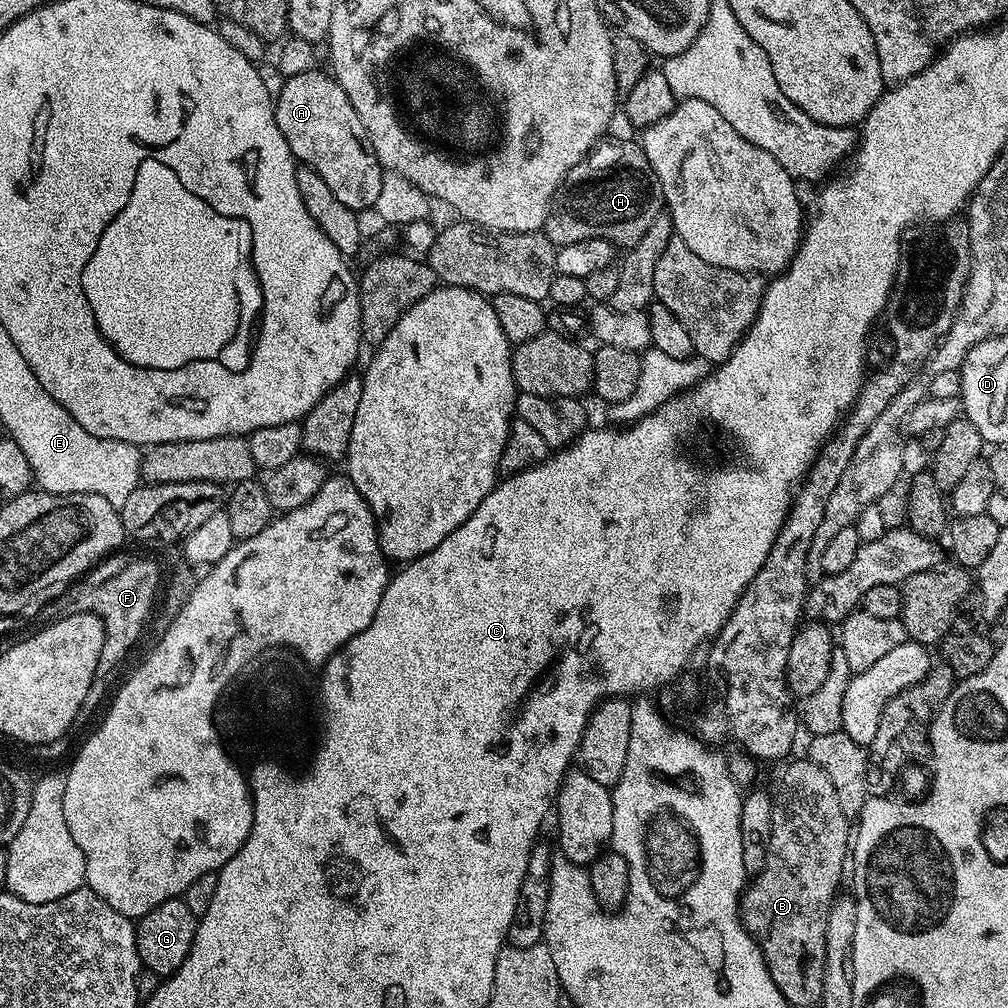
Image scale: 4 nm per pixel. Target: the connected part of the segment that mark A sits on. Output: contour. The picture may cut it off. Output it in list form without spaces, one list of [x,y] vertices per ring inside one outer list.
[[[320,71],[294,74],[283,81],[284,85],[281,86],[280,93],[277,91],[274,96],[278,130],[282,130],[282,138],[286,138],[297,161],[318,170],[318,175],[325,180],[326,186],[330,186],[330,191],[334,193],[334,198],[338,198],[338,202],[357,210],[375,209],[378,194],[382,190],[385,169],[380,167],[370,138],[362,126],[362,118],[358,118],[358,110],[350,106],[350,98],[346,98],[346,90],[342,90],[335,76],[327,71],[324,71],[325,73]]]

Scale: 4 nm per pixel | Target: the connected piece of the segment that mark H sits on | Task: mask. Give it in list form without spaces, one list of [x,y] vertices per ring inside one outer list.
[[[601,142],[560,183],[542,229],[557,246],[582,242],[582,238],[606,238],[617,249],[633,248],[646,234],[650,222],[665,207],[658,178],[639,143]]]

